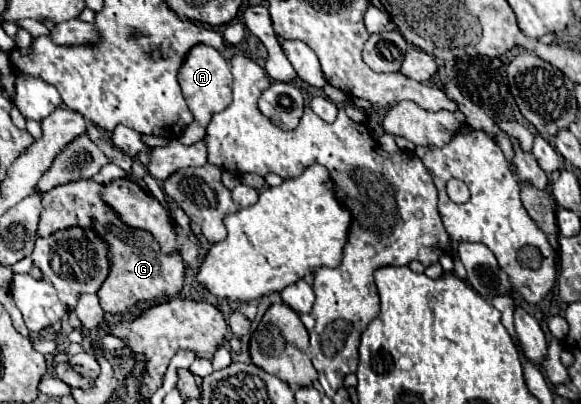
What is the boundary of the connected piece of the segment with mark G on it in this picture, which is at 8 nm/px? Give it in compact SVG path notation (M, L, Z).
M93 179L73 181L67 185L59 185L43 195L43 211L39 221L39 237L49 237L55 231L69 229L73 225L81 225L83 229L97 229L101 237L105 237L105 245L109 245L109 277L103 281L97 291L103 311L111 315L121 315L129 307L141 301L169 299L177 295L183 287L185 265L179 253L161 253L155 237L145 233L143 229L129 229L129 225L121 225L121 219L105 201L101 201L101 183Z

